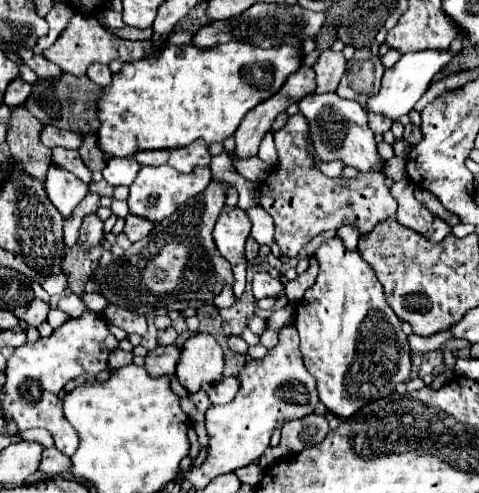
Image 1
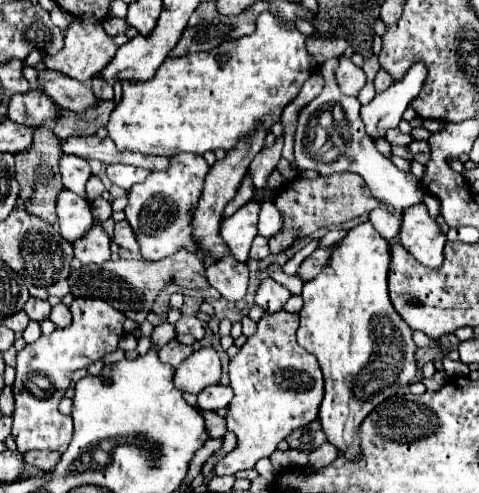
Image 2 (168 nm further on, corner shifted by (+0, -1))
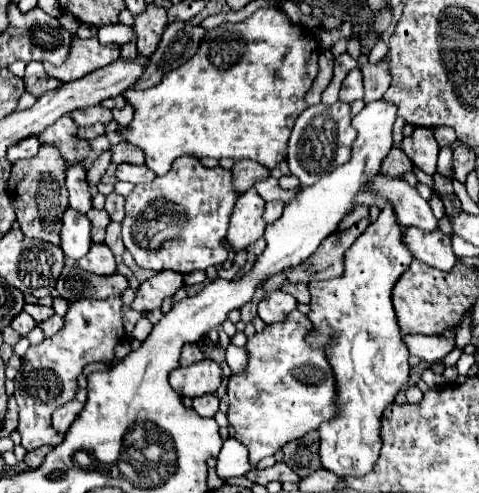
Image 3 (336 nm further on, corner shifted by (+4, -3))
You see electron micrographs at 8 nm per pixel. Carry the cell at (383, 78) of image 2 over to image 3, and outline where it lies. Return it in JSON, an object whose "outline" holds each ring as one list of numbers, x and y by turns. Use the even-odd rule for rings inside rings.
{"outline":[[377,62,377,64,367,64,363,70,363,82,365,82,365,102,373,102,383,98,383,94,389,88,391,76,389,76,389,66,385,62]]}

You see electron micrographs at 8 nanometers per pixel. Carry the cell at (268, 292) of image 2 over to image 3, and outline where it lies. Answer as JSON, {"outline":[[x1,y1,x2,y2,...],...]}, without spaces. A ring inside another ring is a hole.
{"outline":[[281,290,271,292,257,304,257,312,265,324,285,320,287,312,291,312,297,306,297,300,291,294,285,294]]}

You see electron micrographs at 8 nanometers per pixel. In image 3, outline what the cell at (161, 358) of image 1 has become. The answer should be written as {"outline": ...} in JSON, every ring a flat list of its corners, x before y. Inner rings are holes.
{"outline":[[185,344,181,350,181,358,179,358,179,366,189,366,197,360,203,360,203,352,199,348,199,344]]}

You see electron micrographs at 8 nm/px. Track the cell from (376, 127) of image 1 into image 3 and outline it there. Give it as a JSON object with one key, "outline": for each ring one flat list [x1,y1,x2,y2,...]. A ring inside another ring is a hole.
{"outline":[[415,128,411,136,403,138,399,148,415,162,425,174,433,174,437,168,439,146,433,138,433,128]]}

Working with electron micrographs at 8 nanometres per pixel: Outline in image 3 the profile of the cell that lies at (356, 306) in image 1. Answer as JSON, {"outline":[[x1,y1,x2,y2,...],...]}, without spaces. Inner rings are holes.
{"outline":[[385,204,379,218,345,252,343,276,309,282,311,310,307,318,311,332,307,332,305,342,311,348,323,346,335,376,335,406,339,414,319,426,319,456,323,468,337,476,371,472,381,450,381,412,409,382,409,350,391,304,391,290,409,264,411,252,401,244,401,228,395,224,391,204]]}

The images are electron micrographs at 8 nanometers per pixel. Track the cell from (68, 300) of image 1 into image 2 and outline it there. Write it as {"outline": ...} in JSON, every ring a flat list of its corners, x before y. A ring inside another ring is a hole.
{"outline":[[57,304,57,306,51,308,49,320,51,320,57,328,65,328,65,326,71,324,71,312,69,312,69,308,67,308,65,304]]}

